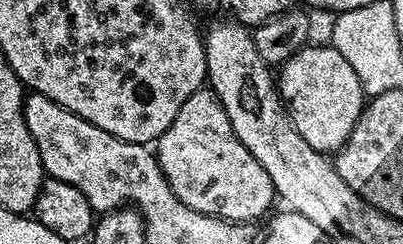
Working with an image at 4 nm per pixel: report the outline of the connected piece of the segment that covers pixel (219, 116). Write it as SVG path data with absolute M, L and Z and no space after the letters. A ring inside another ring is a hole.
M209 88L198 89L176 111L176 119L156 142L156 156L176 199L192 207L192 211L225 221L254 223L257 217L265 218L271 212L270 204L276 201L268 171L236 139L220 99Z

